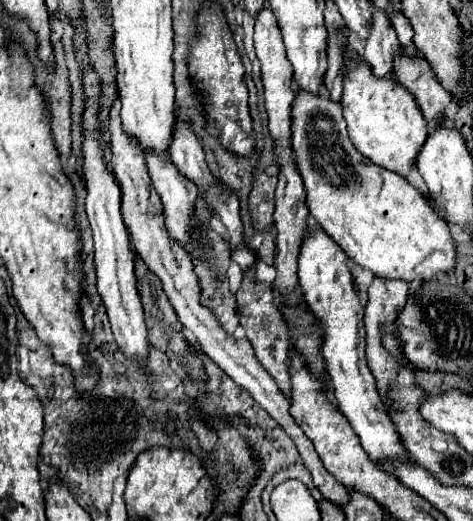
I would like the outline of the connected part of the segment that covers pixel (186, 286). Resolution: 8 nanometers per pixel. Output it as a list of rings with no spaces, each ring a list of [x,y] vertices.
[[[116,103],[110,111],[110,137],[112,137],[112,163],[114,163],[114,175],[120,183],[122,189],[122,217],[124,217],[124,225],[130,233],[132,245],[136,255],[140,255],[144,259],[144,263],[148,265],[148,269],[160,277],[162,285],[164,285],[164,293],[170,301],[170,305],[174,307],[174,311],[178,313],[184,329],[188,329],[188,333],[200,343],[202,351],[220,367],[224,369],[224,373],[228,373],[228,377],[232,377],[242,389],[246,389],[252,399],[292,437],[292,441],[296,443],[302,461],[306,465],[306,469],[312,473],[314,485],[318,487],[318,491],[322,493],[324,499],[328,499],[334,505],[346,505],[350,501],[346,487],[334,477],[330,475],[324,465],[320,463],[320,457],[312,445],[312,441],[304,435],[304,431],[292,421],[288,409],[290,409],[290,401],[284,397],[284,393],[278,389],[276,381],[270,377],[270,373],[260,365],[260,361],[256,359],[252,345],[246,337],[242,339],[234,339],[232,335],[228,335],[222,325],[218,323],[216,315],[200,303],[200,281],[194,275],[194,267],[190,257],[184,255],[184,251],[178,245],[172,245],[166,229],[164,229],[164,215],[162,215],[162,205],[160,205],[160,195],[156,193],[150,175],[148,175],[148,165],[144,155],[136,153],[136,145],[132,145],[132,139],[122,131],[122,121],[120,121],[120,105]]]

